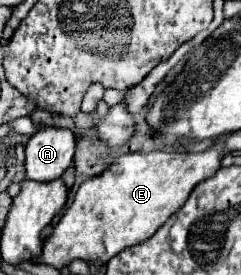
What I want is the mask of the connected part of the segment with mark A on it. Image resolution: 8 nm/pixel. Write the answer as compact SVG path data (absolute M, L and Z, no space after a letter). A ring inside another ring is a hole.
M45 127L25 145L27 179L47 183L59 179L73 163L75 135L69 129Z

